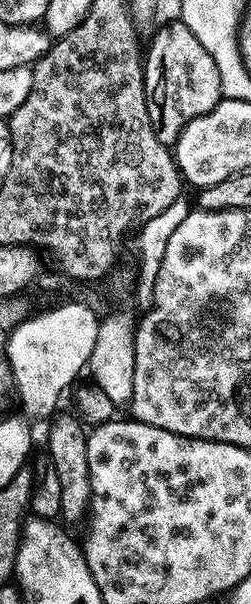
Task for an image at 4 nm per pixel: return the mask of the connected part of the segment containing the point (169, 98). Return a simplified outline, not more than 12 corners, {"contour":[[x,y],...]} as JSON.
{"contour":[[173,21],[147,40],[146,113],[154,137],[221,101],[218,69]]}

